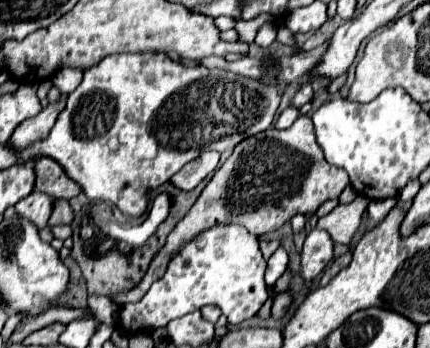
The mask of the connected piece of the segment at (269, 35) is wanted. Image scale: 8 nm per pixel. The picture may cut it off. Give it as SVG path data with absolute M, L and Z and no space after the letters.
M263 24L255 36L255 44L261 48L269 48L275 42L275 34L277 34L277 30L273 24Z

